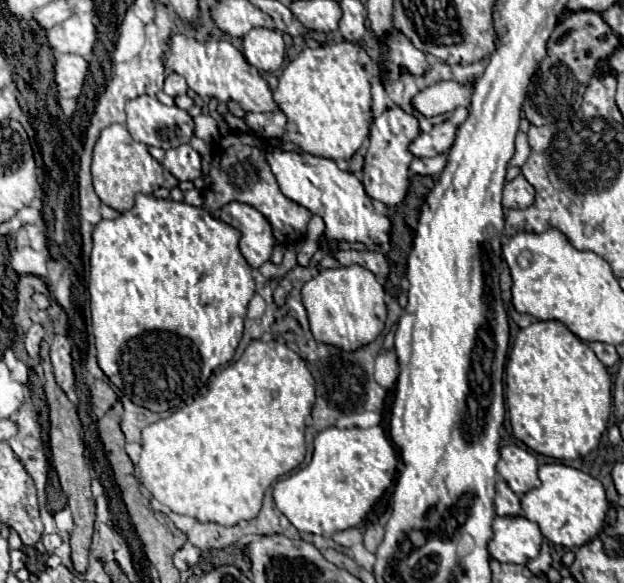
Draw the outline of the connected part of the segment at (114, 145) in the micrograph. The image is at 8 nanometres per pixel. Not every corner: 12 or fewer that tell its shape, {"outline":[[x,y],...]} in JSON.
{"outline":[[123,124],[93,150],[95,192],[117,212],[163,184],[161,164]]}

